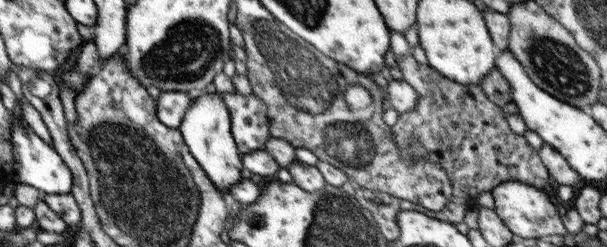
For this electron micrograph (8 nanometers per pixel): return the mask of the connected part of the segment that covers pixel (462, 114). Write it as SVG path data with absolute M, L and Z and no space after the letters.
M410 53L399 58L397 64L403 72L404 81L411 84L419 96L417 107L410 112L401 113L394 126L391 127L395 143L401 150L401 157L406 162L412 163L420 159L440 163L449 176L454 190L449 202L442 210L428 212L431 217L455 225L463 221L464 214L470 208L466 200L468 198L474 200L482 191L491 192L500 183L508 181L523 182L543 189L552 181L538 151L528 144L524 135L520 136L512 132L504 109L494 104L480 85L463 85L450 80L437 70L420 65Z

